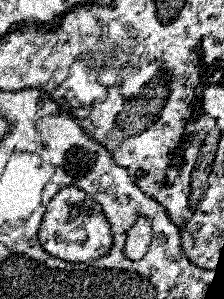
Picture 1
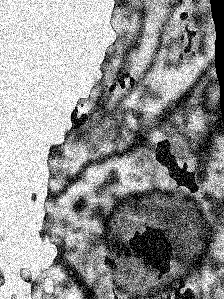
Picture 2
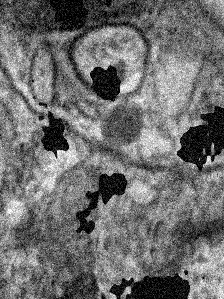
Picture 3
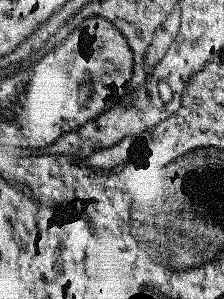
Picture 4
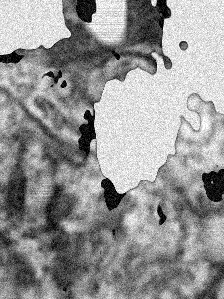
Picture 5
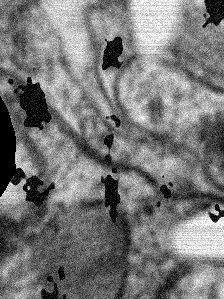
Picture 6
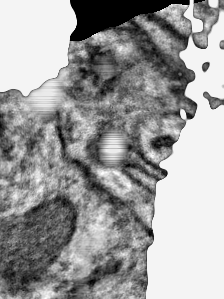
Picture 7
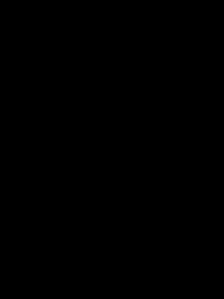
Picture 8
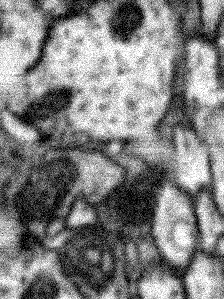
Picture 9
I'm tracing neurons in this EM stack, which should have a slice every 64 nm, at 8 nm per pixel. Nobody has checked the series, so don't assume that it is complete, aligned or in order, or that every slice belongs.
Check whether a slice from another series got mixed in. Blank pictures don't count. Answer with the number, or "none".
9

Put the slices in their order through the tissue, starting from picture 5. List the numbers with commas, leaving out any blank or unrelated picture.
5, 1, 3, 7, 6, 2, 4

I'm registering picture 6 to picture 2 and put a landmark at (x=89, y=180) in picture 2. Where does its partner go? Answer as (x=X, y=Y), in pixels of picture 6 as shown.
(x=137, y=182)

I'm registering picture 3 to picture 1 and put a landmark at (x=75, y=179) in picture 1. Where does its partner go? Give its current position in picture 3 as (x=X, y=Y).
(x=123, y=105)

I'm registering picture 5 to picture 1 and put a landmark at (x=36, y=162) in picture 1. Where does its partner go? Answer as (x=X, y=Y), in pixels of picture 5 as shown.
(x=183, y=136)

